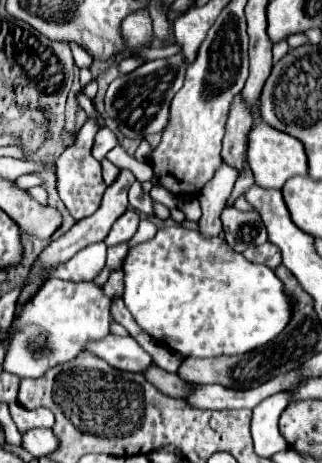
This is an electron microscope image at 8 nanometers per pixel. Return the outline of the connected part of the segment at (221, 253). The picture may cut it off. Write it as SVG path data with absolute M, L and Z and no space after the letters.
M170 225L170 227L164 227L164 229L158 229L158 233L150 239L150 241L144 241L144 243L138 243L134 245L130 251L128 251L128 257L124 259L124 265L122 265L122 271L124 271L124 305L126 309L132 313L134 321L140 325L142 331L146 331L150 337L154 337L156 341L168 345L170 349L174 349L176 353L180 353L182 357L218 357L218 355L242 355L242 353L248 353L252 349L258 349L262 345L266 345L268 341L276 339L284 329L286 325L290 323L292 319L292 313L294 313L294 307L296 307L296 301L290 293L284 291L284 283L280 281L280 277L266 265L260 265L260 263L250 263L242 253L234 251L232 247L228 247L228 243L220 237L204 237L200 231L190 231L190 229L184 229L180 225Z

